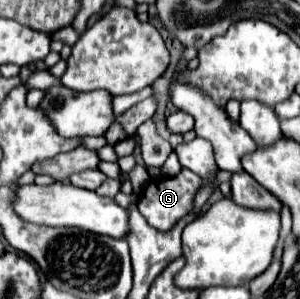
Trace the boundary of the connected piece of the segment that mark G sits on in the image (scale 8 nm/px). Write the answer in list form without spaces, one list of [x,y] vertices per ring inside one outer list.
[[[189,168],[173,178],[153,178],[139,194],[139,212],[159,232],[169,232],[193,210],[193,198],[203,180]]]

